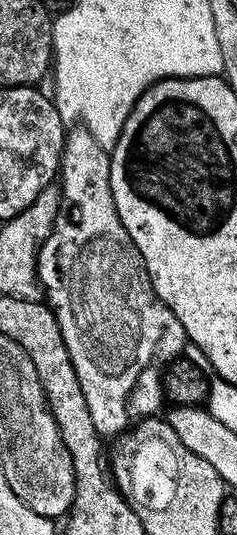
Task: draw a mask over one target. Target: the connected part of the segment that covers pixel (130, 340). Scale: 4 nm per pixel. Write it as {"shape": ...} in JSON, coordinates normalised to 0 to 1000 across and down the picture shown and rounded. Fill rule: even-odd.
{"shape":[[[308,237],[278,247],[274,275],[257,280],[257,314],[249,318],[249,351],[257,357],[257,378],[249,394],[232,402],[232,417],[215,439],[177,454],[156,473],[156,520],[173,525],[173,538],[198,557],[198,568],[224,579],[232,596],[249,604],[249,619],[266,626],[266,641],[283,649],[283,664],[300,664],[300,679],[316,686],[316,701],[333,701],[333,723],[350,723],[350,746],[367,746],[363,768],[384,776],[384,791],[401,791],[401,806],[430,821],[477,821],[532,807],[599,779],[641,779],[675,774],[679,750],[688,751],[688,686],[709,684],[717,675],[743,675],[751,667],[785,658],[789,632],[772,604],[738,596],[709,570],[692,570],[662,555],[629,510],[612,503],[603,484],[553,447],[536,439],[536,424],[502,409],[502,394],[485,387],[485,372],[468,364],[468,312],[460,297],[468,286],[456,279],[430,279],[401,258],[371,249],[354,237]],[[565,742],[578,757],[544,757],[544,748]]]}

